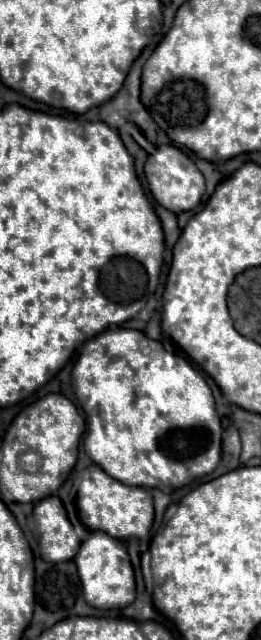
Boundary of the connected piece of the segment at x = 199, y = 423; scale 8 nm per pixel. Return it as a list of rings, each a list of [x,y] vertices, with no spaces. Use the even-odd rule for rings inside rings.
[[[110,327],[106,331],[102,331],[100,335],[92,337],[90,341],[86,341],[82,345],[82,351],[80,351],[80,357],[74,365],[74,371],[72,371],[72,385],[74,385],[74,393],[76,393],[76,399],[86,415],[86,423],[88,423],[88,431],[86,431],[86,437],[84,437],[84,449],[88,453],[88,457],[100,465],[110,477],[126,483],[126,485],[136,485],[136,487],[158,487],[158,489],[180,489],[184,485],[188,485],[194,477],[202,477],[202,475],[208,475],[216,469],[218,461],[220,461],[220,443],[222,443],[222,425],[220,425],[220,419],[216,415],[216,405],[214,405],[214,397],[212,397],[212,391],[208,387],[208,383],[204,381],[204,377],[186,361],[186,358],[180,355],[172,355],[168,353],[160,341],[152,341],[148,339],[142,331],[124,328],[124,327]],[[132,351],[140,351],[136,359],[128,361],[130,353]]]

